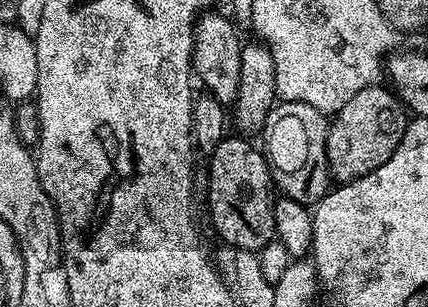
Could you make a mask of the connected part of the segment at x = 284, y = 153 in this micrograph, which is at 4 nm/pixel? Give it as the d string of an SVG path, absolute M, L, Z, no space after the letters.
M287 100L275 103L268 114L260 133L260 139L266 143L264 155L270 165L270 179L282 196L296 202L313 206L326 197L332 187L332 177L326 157L326 139L328 138L327 113L316 110L299 100Z

